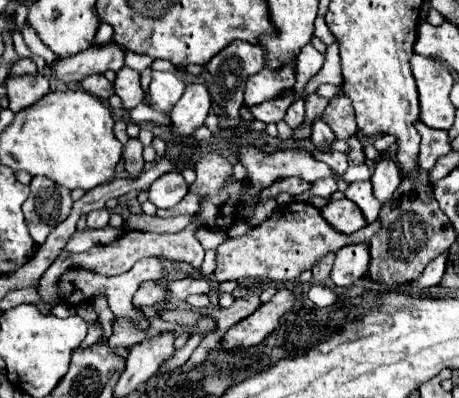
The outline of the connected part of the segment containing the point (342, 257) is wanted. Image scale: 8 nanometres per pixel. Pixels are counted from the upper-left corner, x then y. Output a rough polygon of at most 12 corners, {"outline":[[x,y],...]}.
{"outline":[[349,244],[337,252],[331,280],[351,288],[367,274],[367,244]]}

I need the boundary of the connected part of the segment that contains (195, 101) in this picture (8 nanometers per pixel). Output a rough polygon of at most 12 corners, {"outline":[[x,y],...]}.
{"outline":[[187,86],[171,112],[171,132],[189,138],[205,124],[209,92]]}

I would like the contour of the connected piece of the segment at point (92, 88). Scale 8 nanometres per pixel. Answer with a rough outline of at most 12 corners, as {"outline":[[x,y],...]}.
{"outline":[[103,74],[87,76],[81,82],[89,94],[109,98],[111,84]]}

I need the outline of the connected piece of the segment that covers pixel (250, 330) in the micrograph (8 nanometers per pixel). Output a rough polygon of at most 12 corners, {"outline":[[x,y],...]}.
{"outline":[[289,288],[279,290],[251,316],[231,326],[225,348],[259,344],[295,304]]}

